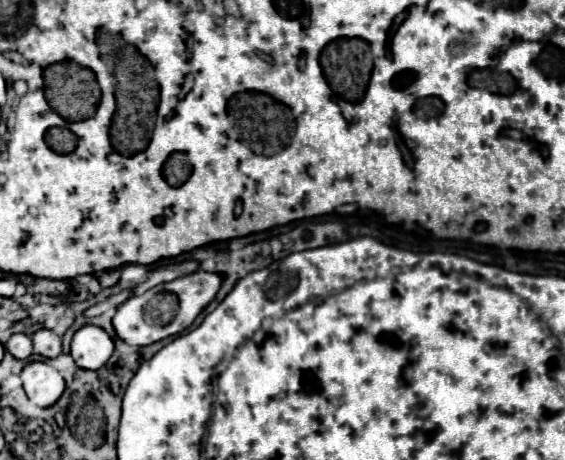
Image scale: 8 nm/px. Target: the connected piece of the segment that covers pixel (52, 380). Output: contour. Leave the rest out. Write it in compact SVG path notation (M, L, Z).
M30 362L20 372L26 396L36 406L52 406L64 392L64 378L46 362Z

